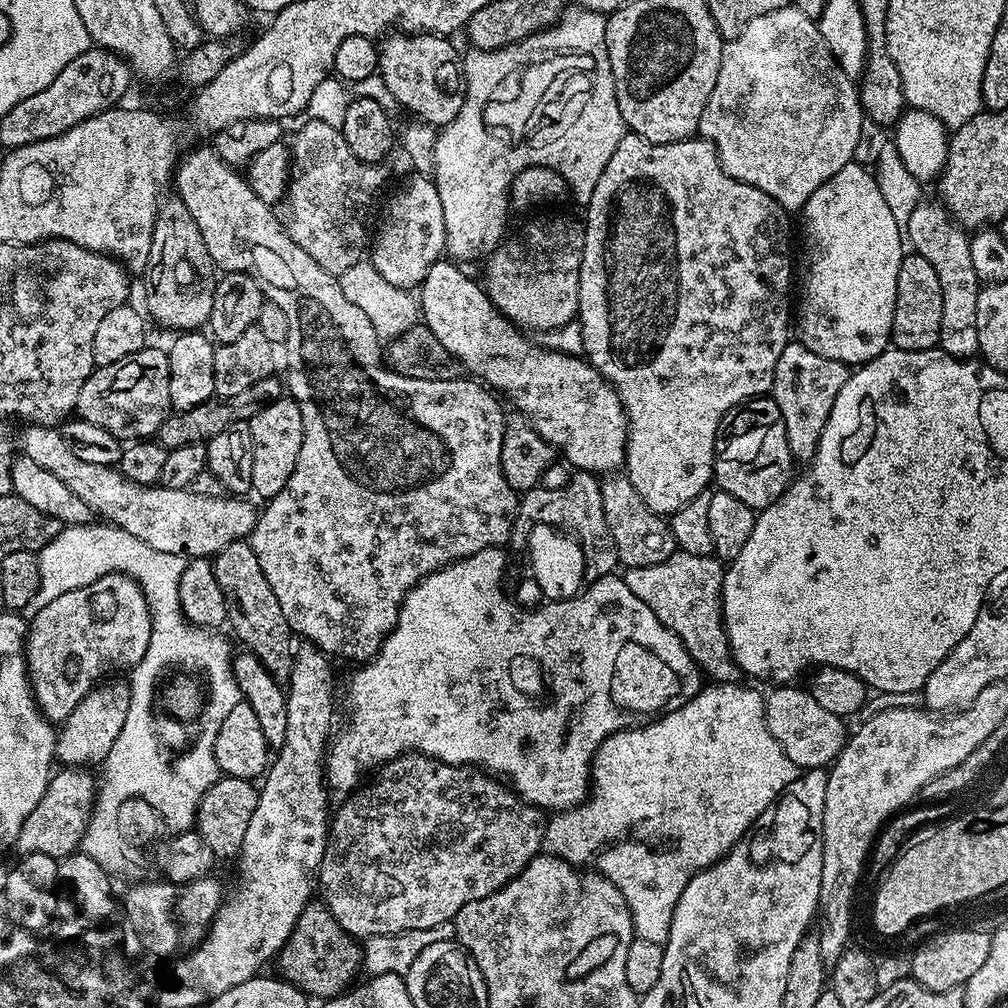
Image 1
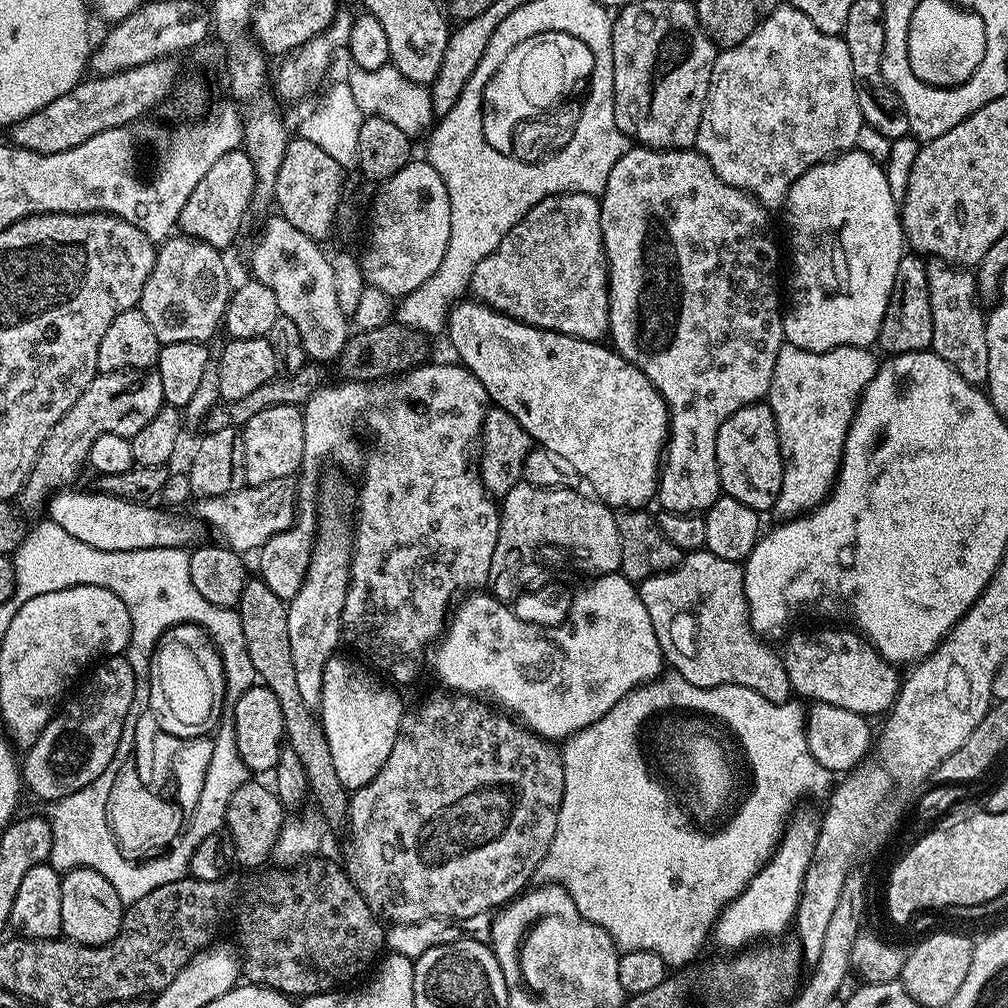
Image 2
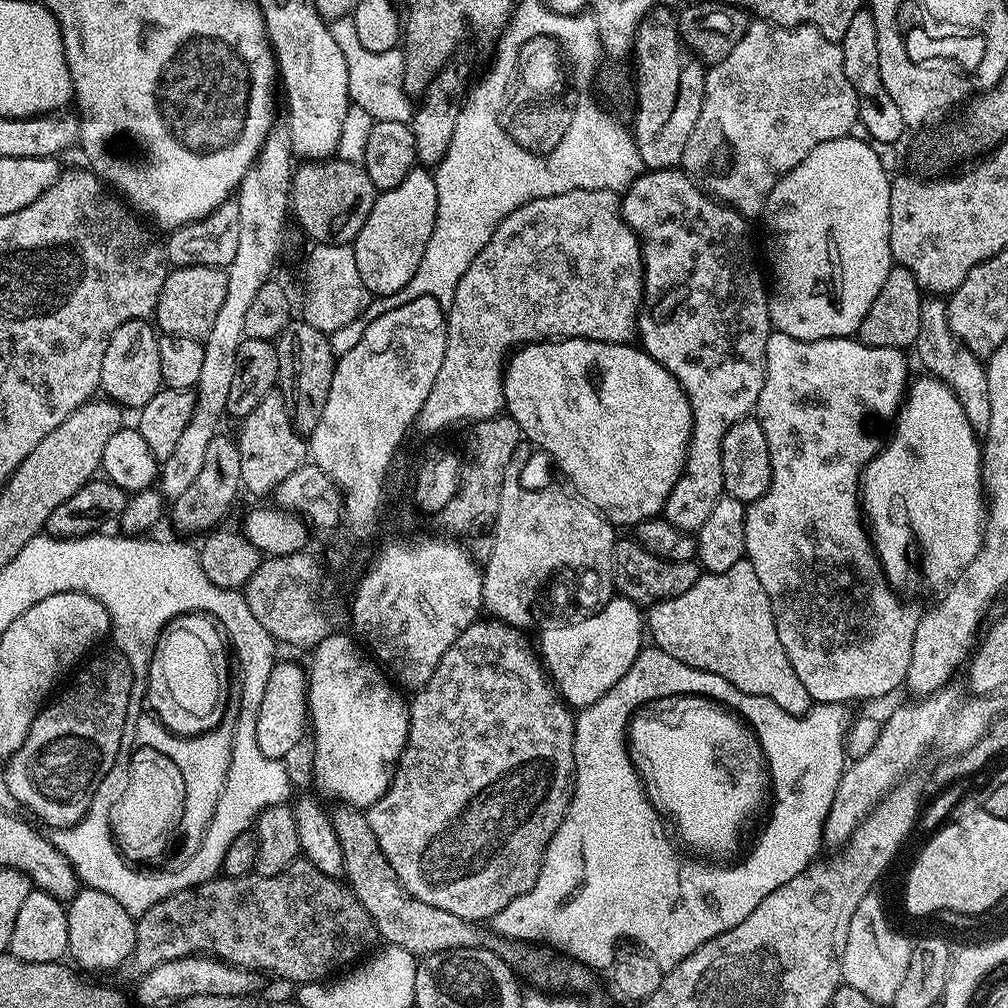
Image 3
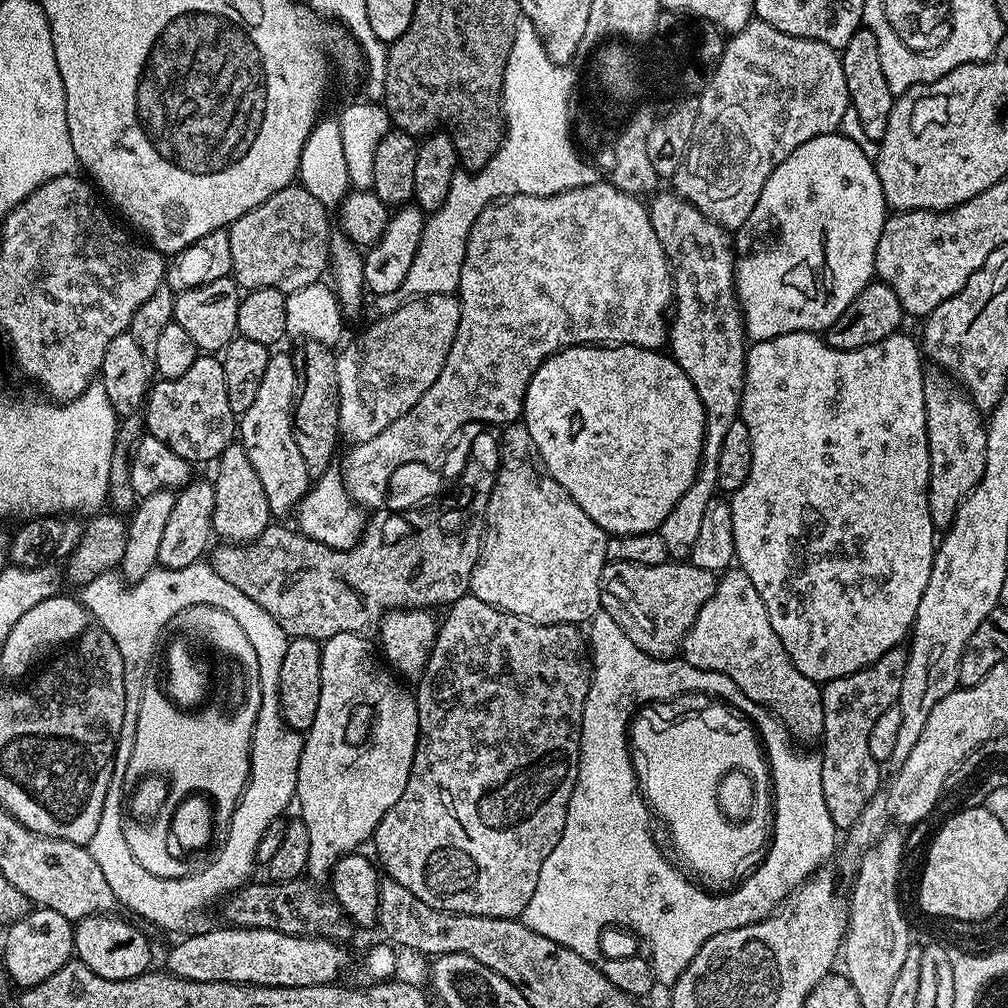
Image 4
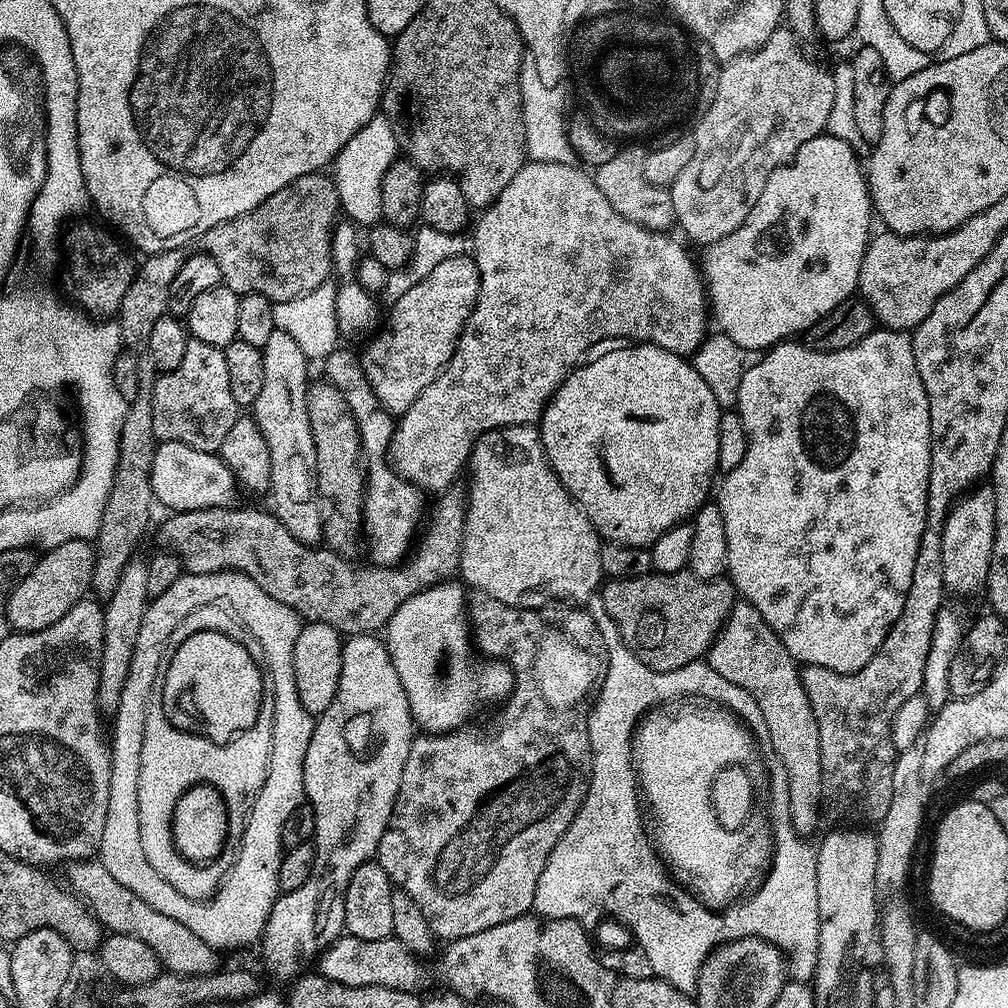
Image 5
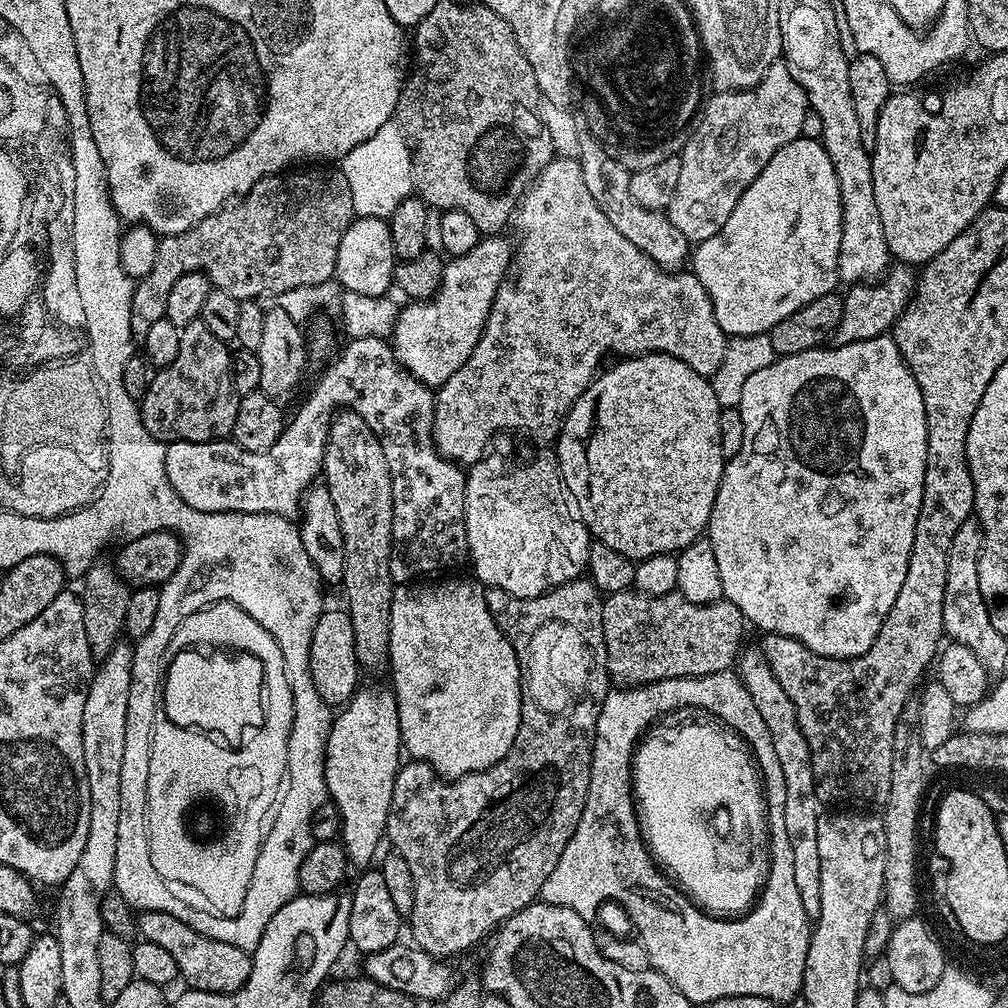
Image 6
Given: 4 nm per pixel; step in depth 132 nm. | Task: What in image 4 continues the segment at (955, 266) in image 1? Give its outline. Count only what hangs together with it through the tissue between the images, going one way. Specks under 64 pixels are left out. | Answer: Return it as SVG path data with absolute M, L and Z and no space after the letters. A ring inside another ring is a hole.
M932 366L924 374L924 401L930 450L928 505L932 525L946 530L954 522L956 511L986 470L986 416L967 391L947 372Z

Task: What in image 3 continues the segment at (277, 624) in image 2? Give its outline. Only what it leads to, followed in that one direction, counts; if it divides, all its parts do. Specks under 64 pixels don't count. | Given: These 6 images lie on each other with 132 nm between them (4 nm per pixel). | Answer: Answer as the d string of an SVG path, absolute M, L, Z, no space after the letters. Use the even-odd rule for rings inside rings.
M348 804L337 807L331 809L330 815L334 834L338 834L338 843L342 846L346 883L358 902L366 906L377 937L384 940L385 945L410 950L412 956L423 958L459 948L479 948L485 943L473 921L458 918L458 914L450 914L450 910L438 910L438 906L430 906L410 895L398 874L394 874L394 866L390 866L386 854L382 854L382 846L378 846L378 838L374 838L374 830L370 830L367 815Z

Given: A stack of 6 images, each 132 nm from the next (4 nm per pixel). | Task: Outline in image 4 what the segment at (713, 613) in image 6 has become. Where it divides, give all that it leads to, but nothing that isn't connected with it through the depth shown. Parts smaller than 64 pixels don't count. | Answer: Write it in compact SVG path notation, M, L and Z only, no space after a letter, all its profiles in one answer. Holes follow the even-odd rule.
M609 560L602 570L600 579L600 606L646 654L659 660L671 660L681 651L684 635L694 626L694 618L698 618L698 610L710 602L716 589L717 573L702 570L690 562L669 562L658 566L638 566L634 562L614 562Z

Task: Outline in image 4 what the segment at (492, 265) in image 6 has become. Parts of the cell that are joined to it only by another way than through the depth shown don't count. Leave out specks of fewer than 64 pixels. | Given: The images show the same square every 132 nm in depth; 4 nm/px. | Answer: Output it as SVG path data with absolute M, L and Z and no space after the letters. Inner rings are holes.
M432 293L429 296L417 296L400 309L388 315L381 315L365 330L356 336L348 345L339 349L336 358L338 370L338 398L340 399L340 435L353 445L374 438L374 434L382 434L390 422L398 422L406 410L410 410L434 386L434 378L442 370L446 362L446 354L450 354L450 346L454 342L454 334L460 321L460 301L455 295Z

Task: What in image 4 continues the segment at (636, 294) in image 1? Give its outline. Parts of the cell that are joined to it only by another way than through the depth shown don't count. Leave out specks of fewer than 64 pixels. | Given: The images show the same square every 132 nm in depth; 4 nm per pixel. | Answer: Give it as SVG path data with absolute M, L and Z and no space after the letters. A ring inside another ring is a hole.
M657 191L651 200L652 204L647 205L650 226L654 226L654 234L658 234L658 242L662 244L672 271L674 299L668 326L670 355L682 370L686 370L686 378L694 382L694 390L698 390L698 398L702 398L704 411L700 469L690 482L690 490L678 498L678 506L666 514L666 522L662 522L658 529L662 542L666 542L669 557L684 562L694 550L706 506L710 506L718 494L716 471L722 438L740 414L746 333L744 315L736 300L736 250L729 229L706 218L706 214L699 212L689 200L676 195L675 191Z

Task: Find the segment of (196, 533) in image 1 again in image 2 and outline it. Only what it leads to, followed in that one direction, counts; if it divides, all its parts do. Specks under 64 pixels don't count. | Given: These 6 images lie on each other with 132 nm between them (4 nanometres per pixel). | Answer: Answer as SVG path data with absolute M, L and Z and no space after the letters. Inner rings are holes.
M293 477L274 478L274 482L262 482L262 486L245 486L230 494L205 496L199 501L196 512L199 519L217 536L221 545L233 548L241 554L255 553L274 534L282 534L296 520L296 490Z

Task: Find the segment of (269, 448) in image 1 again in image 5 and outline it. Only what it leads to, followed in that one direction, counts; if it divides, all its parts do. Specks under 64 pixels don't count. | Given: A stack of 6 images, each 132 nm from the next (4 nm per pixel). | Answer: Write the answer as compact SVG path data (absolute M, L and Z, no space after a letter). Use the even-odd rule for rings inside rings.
M276 328L262 349L262 391L252 403L250 412L262 430L266 446L270 446L270 511L278 518L278 522L282 522L282 526L286 526L286 530L290 530L290 534L294 534L294 538L298 538L298 542L316 546L324 539L324 523L320 509L320 491L316 489L316 451L308 413L308 366L310 360L304 356L298 342L290 334Z

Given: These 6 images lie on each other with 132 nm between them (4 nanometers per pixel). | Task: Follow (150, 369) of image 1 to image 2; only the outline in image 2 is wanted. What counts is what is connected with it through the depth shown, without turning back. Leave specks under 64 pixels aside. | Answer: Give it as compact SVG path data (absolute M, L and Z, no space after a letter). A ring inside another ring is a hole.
M154 370L97 374L90 386L82 390L82 398L78 398L78 402L74 402L74 406L70 406L70 410L66 410L62 418L58 418L46 442L42 442L38 458L18 497L19 507L43 509L52 493L77 483L80 471L88 464L94 438L102 438L102 434L107 432L119 432L131 438L138 434L138 430L142 430L142 426L146 426L146 422L150 422L150 418L154 418L154 414L158 414L162 407L165 407L162 378L158 378Z

